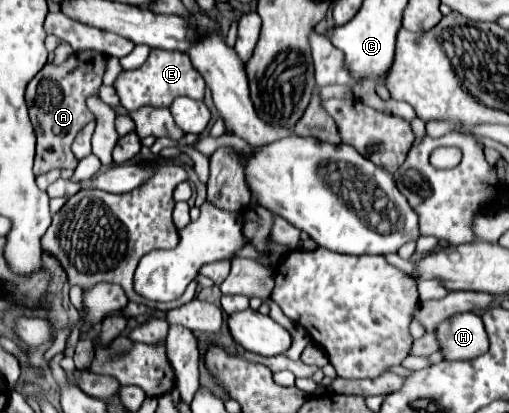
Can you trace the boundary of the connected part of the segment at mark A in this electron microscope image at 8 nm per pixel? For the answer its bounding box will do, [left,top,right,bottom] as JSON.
[26,51,108,175]

